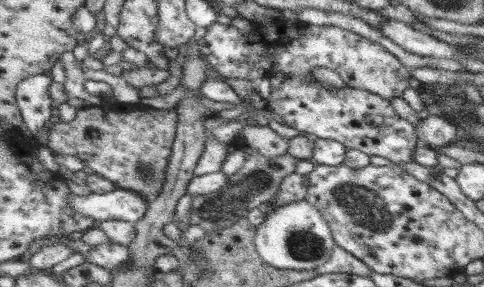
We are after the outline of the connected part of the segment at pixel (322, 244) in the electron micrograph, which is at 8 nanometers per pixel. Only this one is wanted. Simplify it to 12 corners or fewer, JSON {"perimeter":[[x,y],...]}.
{"perimeter":[[303,200],[266,210],[254,243],[264,263],[314,271],[336,243]]}

